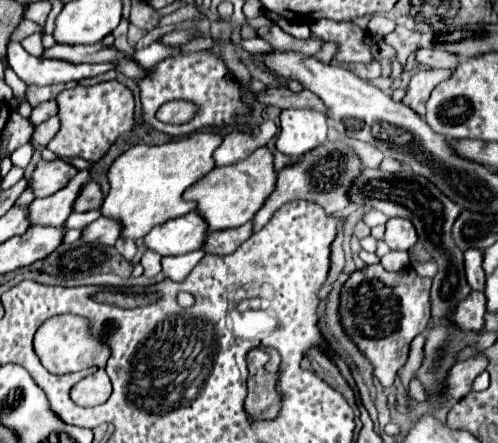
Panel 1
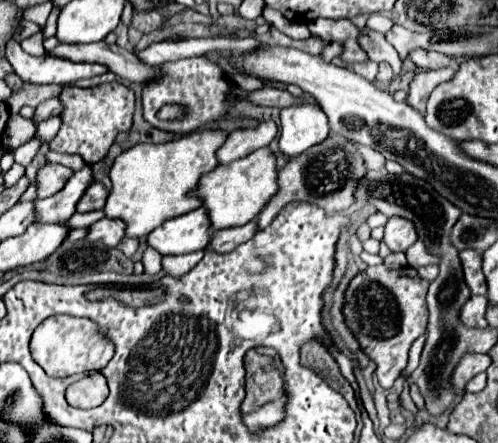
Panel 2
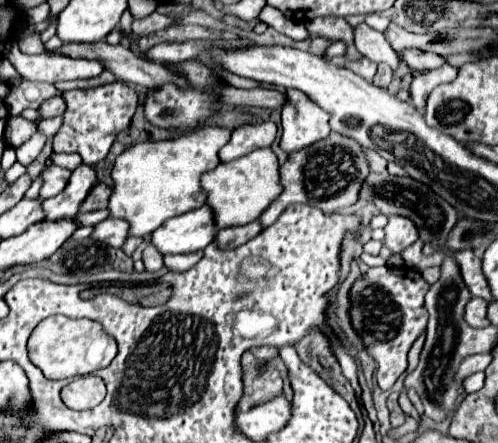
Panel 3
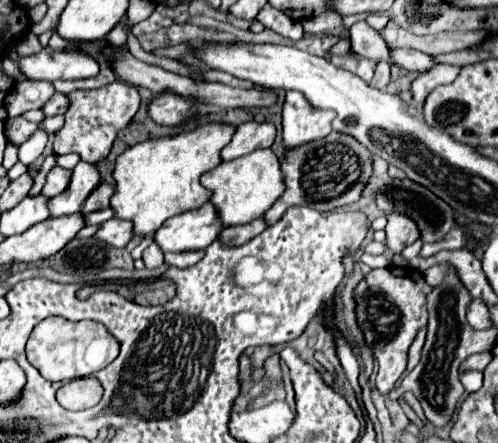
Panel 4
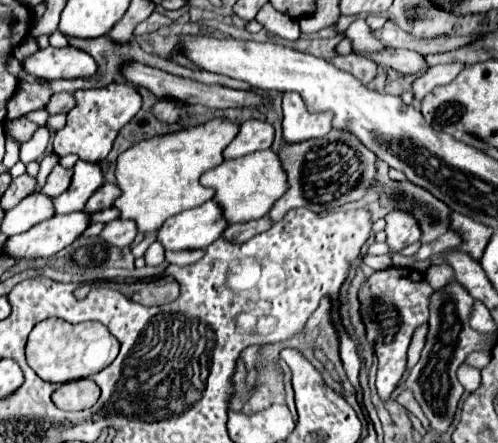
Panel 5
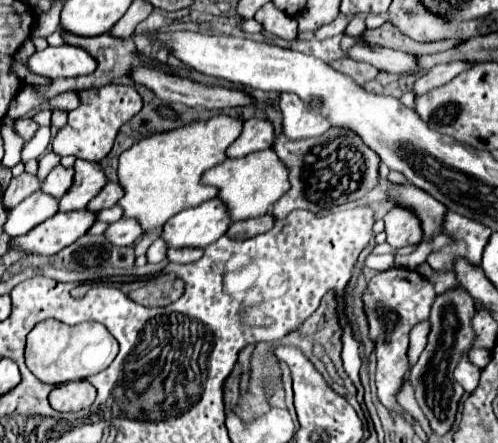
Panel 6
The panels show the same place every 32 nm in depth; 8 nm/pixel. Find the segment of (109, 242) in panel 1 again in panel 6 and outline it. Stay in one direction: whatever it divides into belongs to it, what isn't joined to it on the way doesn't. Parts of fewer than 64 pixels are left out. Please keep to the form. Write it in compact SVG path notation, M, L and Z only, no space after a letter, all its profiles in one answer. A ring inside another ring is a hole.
M122 218L114 224L110 224L106 230L106 238L116 246L132 246L142 234L144 234L144 230L140 228L140 222L132 220L132 218Z

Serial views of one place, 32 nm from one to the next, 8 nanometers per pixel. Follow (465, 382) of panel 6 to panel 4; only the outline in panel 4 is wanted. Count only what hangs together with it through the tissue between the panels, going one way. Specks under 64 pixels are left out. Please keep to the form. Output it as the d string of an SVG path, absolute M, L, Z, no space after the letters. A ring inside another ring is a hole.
M466 370L466 372L460 374L460 382L462 382L462 386L466 388L466 392L480 390L480 384L482 384L482 372L478 372L478 370Z

